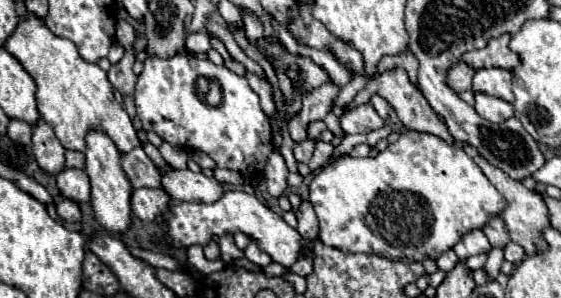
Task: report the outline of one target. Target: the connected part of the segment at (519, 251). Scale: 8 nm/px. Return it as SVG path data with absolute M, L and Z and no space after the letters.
M509 242L509 244L505 246L505 260L513 262L513 264L519 264L523 258L525 258L525 252L523 252L523 248L521 248L519 244Z

